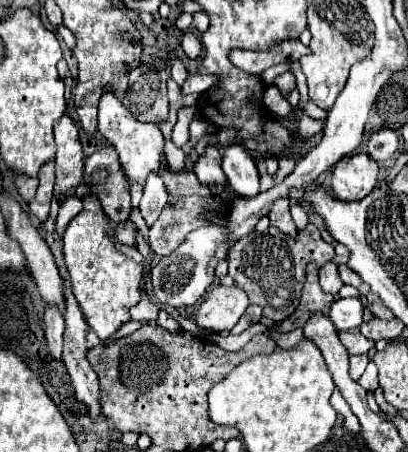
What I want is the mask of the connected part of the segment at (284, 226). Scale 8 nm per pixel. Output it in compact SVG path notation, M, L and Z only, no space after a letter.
M282 197L280 201L276 201L276 205L272 207L272 211L270 211L268 217L270 217L270 223L272 223L280 233L284 233L284 235L288 235L288 237L292 237L292 239L298 237L298 229L296 229L296 225L294 225L292 217L290 217L290 201L288 201L288 197Z

